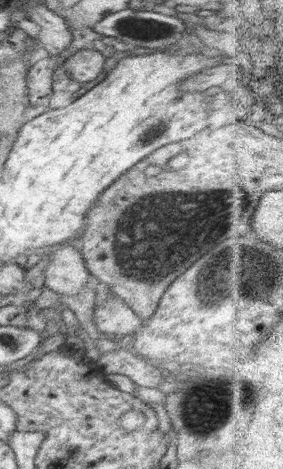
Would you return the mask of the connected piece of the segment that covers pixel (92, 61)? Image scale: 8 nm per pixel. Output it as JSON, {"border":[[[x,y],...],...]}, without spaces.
{"border":[[[95,49],[79,50],[65,60],[66,75],[81,84],[98,80],[98,75],[104,73],[103,69],[106,68],[104,67],[105,53]]]}

